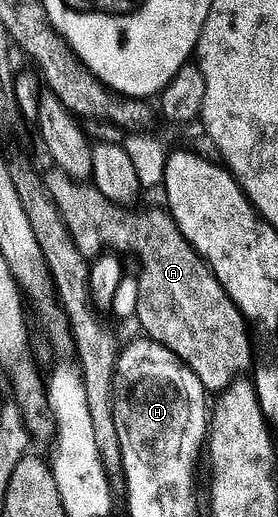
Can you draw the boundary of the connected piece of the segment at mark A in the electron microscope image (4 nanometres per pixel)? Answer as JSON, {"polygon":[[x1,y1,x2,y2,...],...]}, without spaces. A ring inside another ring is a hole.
{"polygon":[[52,167,49,173,43,174,44,186,54,203,60,209,60,215,78,251,84,258,95,259,105,251,115,251,117,254,133,253,140,260,144,268,142,276,142,289,146,294,146,309,148,305,148,331,146,337,158,342,162,347,168,348,178,355,178,359,202,379,204,388,209,394,219,395,231,387,232,382,253,368,254,344,250,336,250,325,235,305,234,299,227,294,218,283,214,271,194,251,194,247,182,235,178,223,171,213,160,209,148,209,145,213,127,213,129,211,123,204,116,204,102,195,92,183,76,181,66,171]]}

